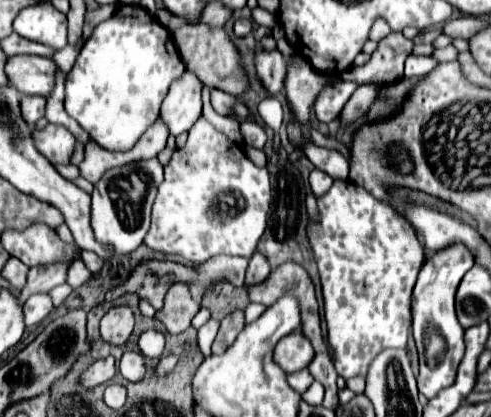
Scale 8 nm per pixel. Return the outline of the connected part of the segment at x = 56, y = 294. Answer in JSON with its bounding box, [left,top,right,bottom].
[49,285,71,307]

